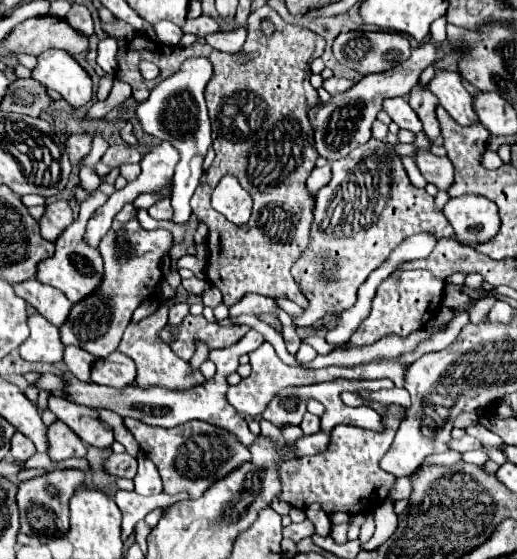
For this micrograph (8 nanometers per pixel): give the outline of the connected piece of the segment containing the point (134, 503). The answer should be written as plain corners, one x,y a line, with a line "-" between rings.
119,490
115,496
115,502
123,514
123,540
129,538
129,534
133,532
135,524
139,520
143,520
153,508
163,508
167,510
169,506
187,500
189,494
177,494
177,496
167,496
167,494
157,494
157,496
139,496
137,492
125,492

